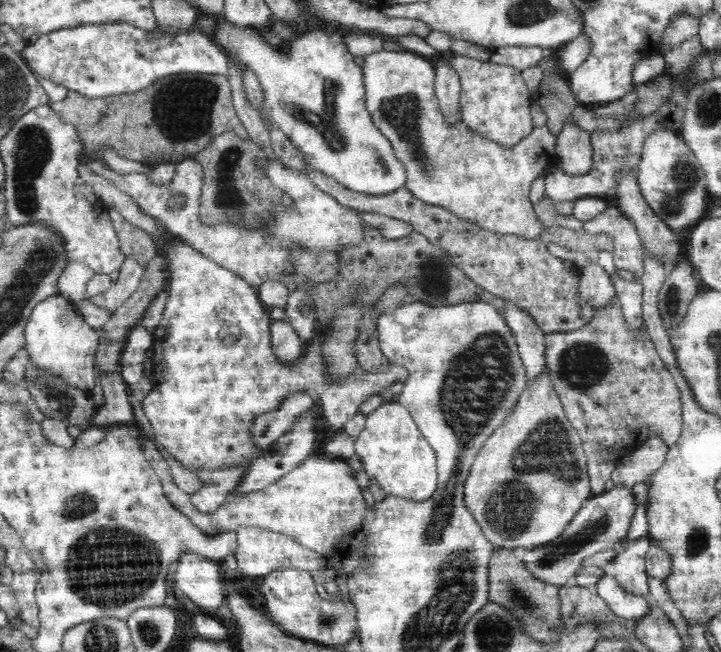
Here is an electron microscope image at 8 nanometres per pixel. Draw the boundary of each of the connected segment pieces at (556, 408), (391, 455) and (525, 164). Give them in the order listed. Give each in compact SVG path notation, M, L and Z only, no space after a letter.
M545 368L545 372L539 377L538 381L534 381L532 384L527 382L526 390L524 390L524 394L522 394L522 400L520 400L518 406L512 410L510 418L506 418L506 424L500 426L500 428L488 438L488 442L484 444L484 448L478 452L476 462L474 462L472 470L470 470L470 474L466 479L466 486L464 486L464 504L466 504L466 508L474 514L474 518L481 526L484 536L488 538L496 548L533 549L541 547L557 539L558 535L562 534L563 530L566 530L566 526L568 526L568 523L577 515L584 501L592 497L587 471L587 458L582 444L583 442L579 432L568 420L560 397L558 393L555 392L552 381L550 381L550 371L548 371L548 368Z
M398 401L383 402L366 416L364 430L355 440L355 454L361 458L366 473L378 481L386 494L421 501L432 498L437 489L438 474L436 474L434 450L422 436L409 410Z
M386 48L374 51L372 54L367 54L364 57L364 65L362 66L364 89L366 89L366 108L374 120L374 125L378 128L378 131L388 139L393 149L395 150L395 156L398 158L399 162L405 167L407 178L406 184L404 186L416 195L418 199L436 206L442 206L450 212L460 216L462 219L469 220L470 222L478 223L481 228L488 230L489 232L494 232L495 234L514 234L518 237L522 237L528 240L540 239L547 228L540 223L538 220L538 215L534 213L534 205L530 201L530 191L531 184L535 178L538 176L546 176L550 169L554 169L554 166L558 166L559 162L557 160L557 155L555 151L555 142L557 141L557 136L550 133L548 126L546 127L535 127L533 132L530 134L529 138L522 140L513 146L513 148L504 148L495 142L492 142L484 137L470 131L470 127L466 127L466 123L461 120L460 123L456 125L448 125L442 111L440 111L440 102L438 97L436 97L435 92L435 67L426 59L419 54L413 53L408 50L387 50Z

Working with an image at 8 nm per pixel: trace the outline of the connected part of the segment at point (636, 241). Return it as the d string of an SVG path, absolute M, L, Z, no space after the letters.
M606 207L604 212L598 214L592 218L592 220L587 220L583 222L583 234L608 234L614 238L614 252L613 252L613 263L615 268L618 270L629 270L637 274L639 280L640 276L644 270L644 259L643 259L643 243L639 238L636 225L632 221L622 214L622 211L618 207Z

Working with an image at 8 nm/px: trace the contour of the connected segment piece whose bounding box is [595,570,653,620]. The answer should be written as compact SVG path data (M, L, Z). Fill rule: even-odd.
M607 570L595 585L597 593L606 602L612 613L618 617L642 618L650 612L653 604L650 604L648 596L635 596L619 587L612 572Z

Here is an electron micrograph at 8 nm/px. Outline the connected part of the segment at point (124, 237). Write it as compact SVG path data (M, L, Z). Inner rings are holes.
M109 207L108 212L124 258L132 256L146 267L148 262L158 254L158 242L144 230L130 225L116 207Z

